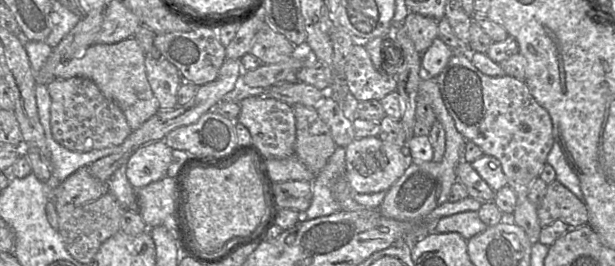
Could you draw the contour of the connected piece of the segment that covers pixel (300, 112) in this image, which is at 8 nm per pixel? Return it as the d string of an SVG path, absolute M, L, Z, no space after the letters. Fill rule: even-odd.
M295 104L292 107L296 119L295 155L314 175L317 175L333 155L337 145L316 108L302 104Z

